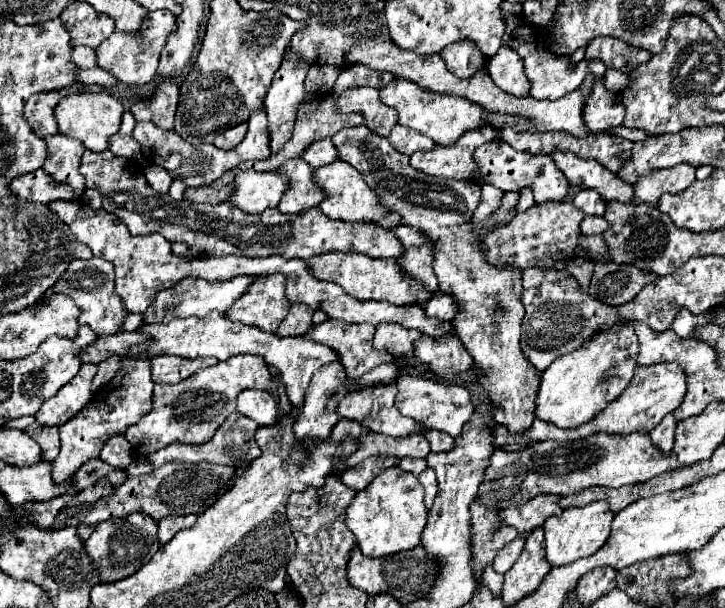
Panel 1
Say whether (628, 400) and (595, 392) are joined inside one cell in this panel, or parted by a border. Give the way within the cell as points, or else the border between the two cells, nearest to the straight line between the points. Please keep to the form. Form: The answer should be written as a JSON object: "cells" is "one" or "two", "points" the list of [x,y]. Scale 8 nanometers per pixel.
{"cells":"two","points":[[591,420],[625,390],[626,384],[629,384],[634,374]]}

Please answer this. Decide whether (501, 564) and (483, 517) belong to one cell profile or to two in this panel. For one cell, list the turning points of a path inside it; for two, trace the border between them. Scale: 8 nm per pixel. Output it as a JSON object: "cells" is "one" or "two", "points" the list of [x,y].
{"cells":"two","points":[[492,565],[497,553],[518,536]]}

